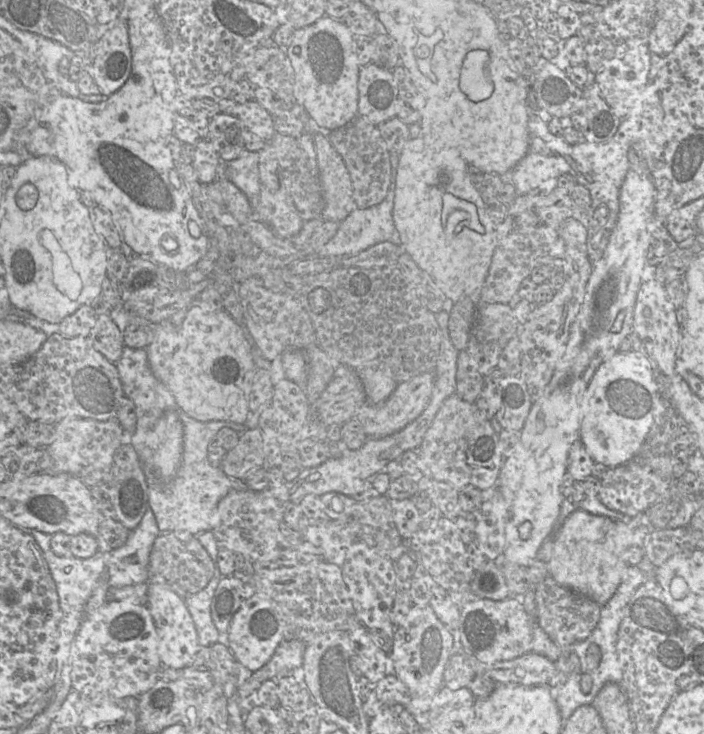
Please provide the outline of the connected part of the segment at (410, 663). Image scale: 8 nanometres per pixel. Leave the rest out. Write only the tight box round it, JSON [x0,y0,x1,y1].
[390,606,454,718]

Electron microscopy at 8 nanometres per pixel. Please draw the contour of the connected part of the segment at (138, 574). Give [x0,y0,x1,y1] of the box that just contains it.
[100,507,160,588]

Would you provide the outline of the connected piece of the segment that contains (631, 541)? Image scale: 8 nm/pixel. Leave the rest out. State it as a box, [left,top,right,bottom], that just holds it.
[547,509,651,606]

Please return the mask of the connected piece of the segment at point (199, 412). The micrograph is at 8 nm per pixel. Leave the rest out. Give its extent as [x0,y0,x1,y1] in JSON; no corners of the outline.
[147,305,257,424]

